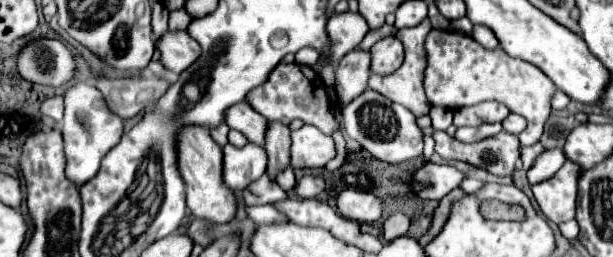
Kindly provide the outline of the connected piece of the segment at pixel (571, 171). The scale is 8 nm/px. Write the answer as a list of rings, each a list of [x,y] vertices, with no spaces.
[[[566,160],[566,164],[552,178],[532,186],[534,198],[548,220],[556,224],[574,220],[578,178],[582,172],[580,164]]]

